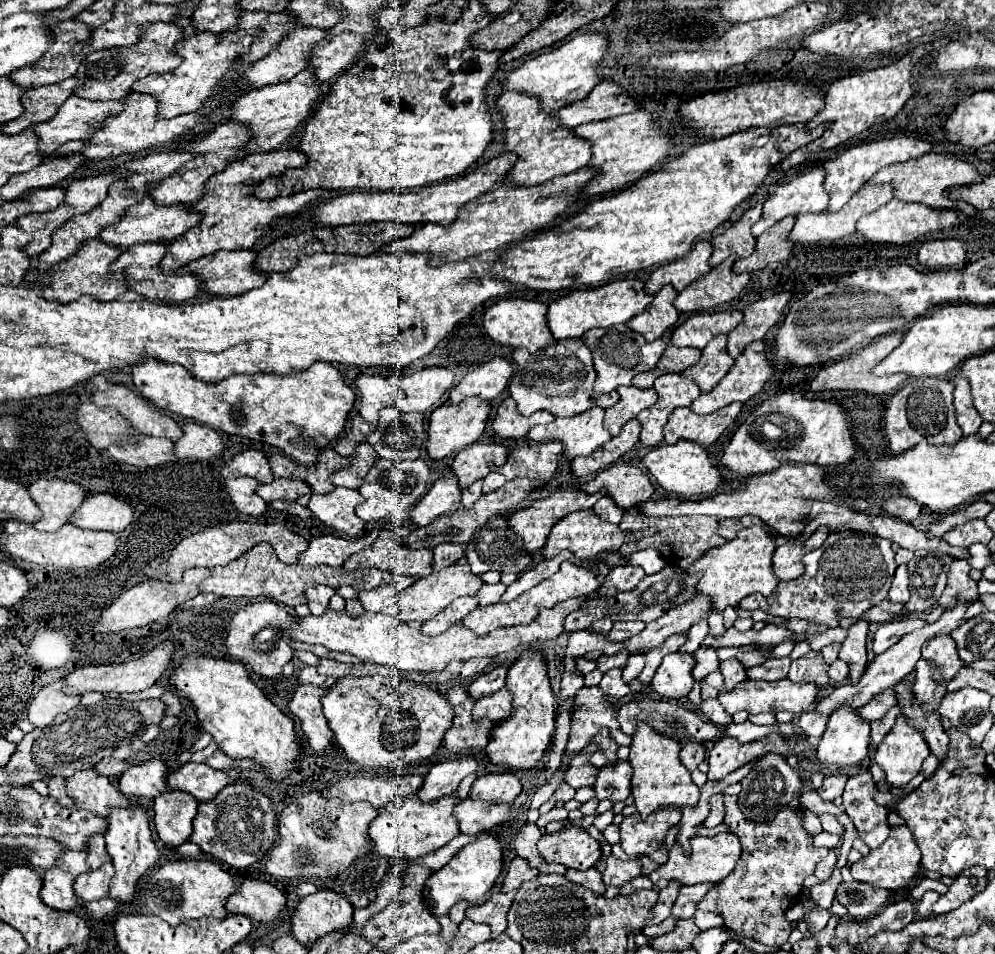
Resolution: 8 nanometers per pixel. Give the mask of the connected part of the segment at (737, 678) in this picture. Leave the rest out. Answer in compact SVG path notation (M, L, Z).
M736 658L720 662L720 672L724 676L724 688L726 690L732 690L736 684L746 680L746 668Z

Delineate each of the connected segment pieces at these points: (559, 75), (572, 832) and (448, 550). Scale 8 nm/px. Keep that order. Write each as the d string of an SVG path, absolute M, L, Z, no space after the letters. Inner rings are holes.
M580 34L572 40L564 42L562 46L538 54L524 64L520 64L516 70L508 74L508 78L502 82L504 90L514 90L520 94L528 94L538 98L540 108L544 112L556 112L562 106L572 104L574 100L586 98L586 94L600 82L598 68L604 60L604 54L608 50L608 38L604 34Z
M578 826L564 828L558 834L544 834L538 846L544 848L540 856L546 862L558 862L574 870L588 870L602 858L600 842Z
M440 544L434 548L432 570L442 570L446 566L452 566L460 558L464 558L464 548L460 544Z

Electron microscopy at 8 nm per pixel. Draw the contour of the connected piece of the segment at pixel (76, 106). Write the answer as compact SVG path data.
M72 96L68 98L60 110L54 114L54 118L50 118L50 122L40 122L36 126L32 126L30 130L38 136L40 140L40 154L48 156L52 154L56 148L60 148L64 142L68 140L88 140L98 128L100 128L100 122L108 116L114 116L118 114L120 110L124 108L124 102L122 100L108 100L108 102L92 102L92 100L82 100L78 96Z

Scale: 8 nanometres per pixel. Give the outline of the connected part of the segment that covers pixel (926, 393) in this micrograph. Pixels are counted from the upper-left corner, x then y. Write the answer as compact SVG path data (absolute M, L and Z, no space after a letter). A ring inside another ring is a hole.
M916 378L900 388L886 406L886 434L890 440L890 450L894 454L902 454L920 440L928 440L934 446L956 444L962 438L962 430L956 422L952 392L954 382L944 378Z

